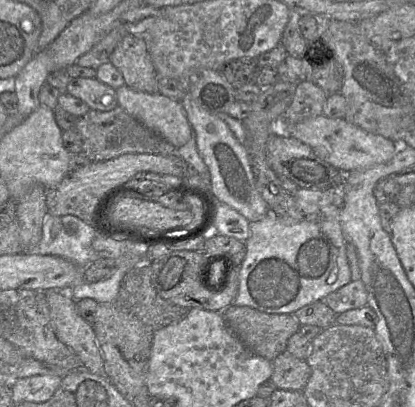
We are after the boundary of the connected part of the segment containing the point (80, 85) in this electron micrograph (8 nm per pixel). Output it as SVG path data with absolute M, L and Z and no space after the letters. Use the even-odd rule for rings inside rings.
M71 78L65 91L84 101L92 110L107 112L118 105L116 90L94 78Z

